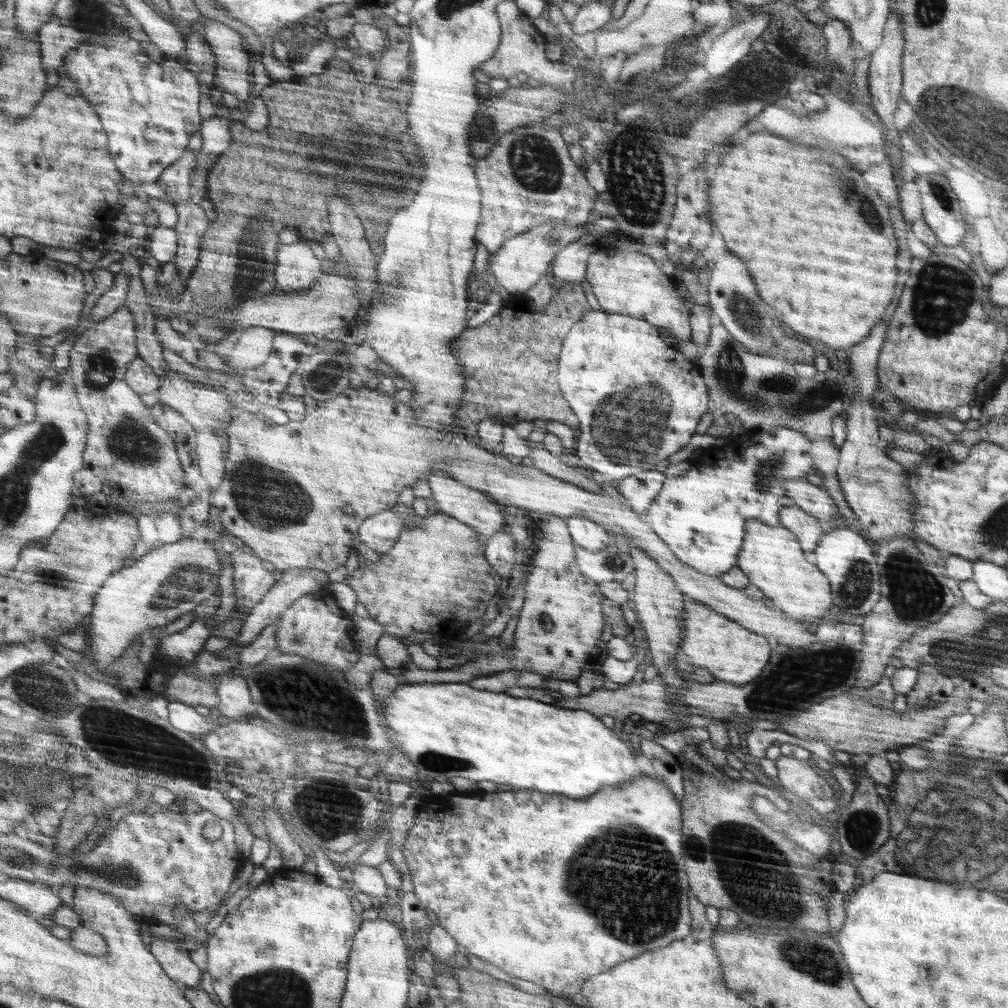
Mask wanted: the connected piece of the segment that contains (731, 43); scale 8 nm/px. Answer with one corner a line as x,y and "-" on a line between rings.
758,14
747,22
726,29
724,34
717,37
712,47
703,53
701,65
708,71
709,80
714,81
725,76
750,51
751,44
755,42
758,34
765,30
772,20
772,15

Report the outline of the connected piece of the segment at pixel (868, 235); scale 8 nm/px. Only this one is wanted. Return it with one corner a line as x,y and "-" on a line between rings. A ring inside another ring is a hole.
768,132
752,134
742,144
732,146
722,158
708,194
712,218
726,238
728,248
750,262
750,270
754,270
754,278
758,278
758,286
762,286
762,298
774,306
780,318
784,316
784,322
794,332
806,338
818,338
832,348
850,348
862,342
868,330
886,316
896,288
898,244
886,204
866,186
862,170
854,170
842,154
792,144
-
798,268
806,270
804,282
790,280

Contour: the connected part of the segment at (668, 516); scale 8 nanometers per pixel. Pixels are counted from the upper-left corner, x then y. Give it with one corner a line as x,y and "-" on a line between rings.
776,427
766,432
759,432
755,440
744,448
744,456
729,458
728,464
711,461
700,466
694,466
678,478
666,478
662,492
650,505
650,524
656,535
667,544
670,551
681,562
688,564
698,572
719,577
730,569
737,567
739,554
743,548
744,528
746,520
766,522
770,527
781,524
780,498
786,496
786,480
805,480
808,474
816,475
816,463
809,450
812,448
810,440
802,431
788,427

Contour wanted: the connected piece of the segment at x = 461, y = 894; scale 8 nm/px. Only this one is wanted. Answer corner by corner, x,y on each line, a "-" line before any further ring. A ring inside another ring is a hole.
638,776
630,782
624,782
620,784
620,788
612,788
612,786
604,786
598,794
598,798
590,798
590,800
572,800
572,798
562,798
562,796
552,796
552,794
542,794
542,792
536,792
536,790
516,790
516,792
494,792
494,794
484,794
484,796
452,796
454,793
447,793
448,796
436,796
432,800
426,800
420,807
420,811
416,814
414,818
414,826
408,830
408,836
406,836
406,842
404,842
404,850
402,850
403,855
406,860
408,870
414,885
414,892
420,904
425,908
430,908
436,913
438,920
440,921
440,926
446,930
450,935
454,934
454,938
457,939
458,944
466,948
466,952
470,954
475,954
478,958
486,962
490,962
494,966
500,968
504,972
508,973
510,976
516,978
524,978
524,980
530,980
534,984
540,984
543,986
550,994
554,994
556,997
570,998
570,996
575,997
580,994
582,984
594,974
602,974
604,970
620,964
620,962
626,962
630,958
636,958
644,952
650,952
650,950
644,950
644,948
664,948
672,944
674,941
682,940
682,938
688,936
689,932
692,932
692,917
690,917
690,912
688,912
688,879
686,878
685,870
685,858
682,858
682,843
680,842
680,828
684,828
682,824
682,816
680,816
680,806
676,804
676,796
674,792
664,784
664,780
658,780
657,778
652,778
651,776

